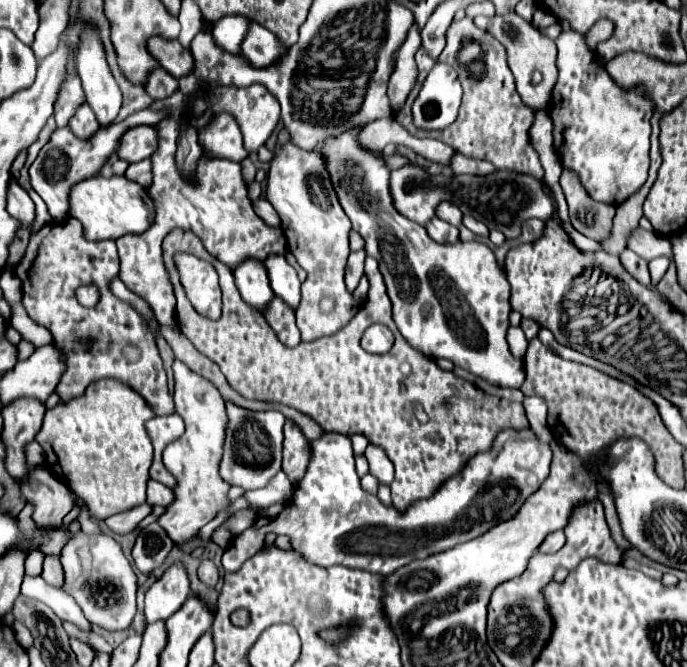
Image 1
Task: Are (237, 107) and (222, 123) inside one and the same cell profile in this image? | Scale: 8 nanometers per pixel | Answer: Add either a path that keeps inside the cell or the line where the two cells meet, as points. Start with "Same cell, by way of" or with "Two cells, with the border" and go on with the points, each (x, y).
Two cells, with the border (214, 113), (231, 114), (231, 116), (234, 118), (234, 121), (238, 124), (239, 130), (242, 134), (244, 147), (249, 153)

